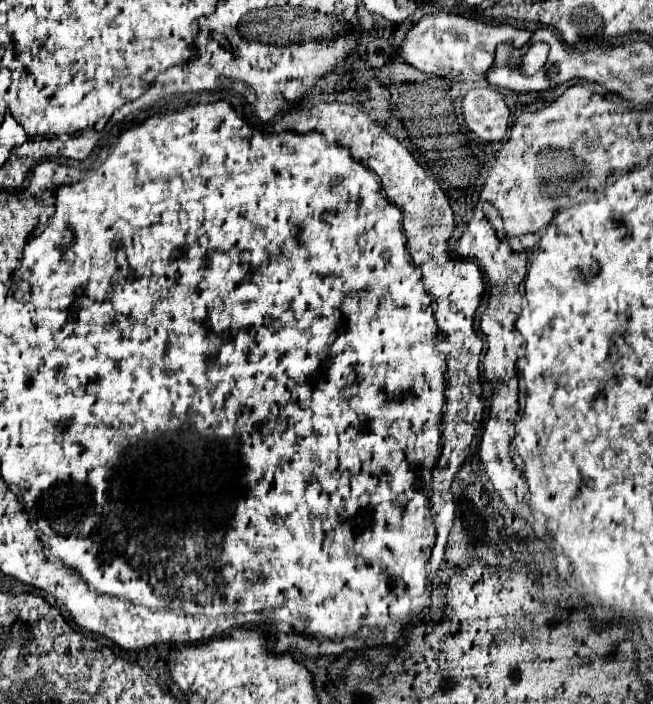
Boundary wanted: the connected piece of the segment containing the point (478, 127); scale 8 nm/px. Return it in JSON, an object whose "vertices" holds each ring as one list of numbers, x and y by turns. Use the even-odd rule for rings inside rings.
{"vertices":[[490,86,470,90,462,102,466,126,484,142,502,142,508,132,510,108,500,92]]}

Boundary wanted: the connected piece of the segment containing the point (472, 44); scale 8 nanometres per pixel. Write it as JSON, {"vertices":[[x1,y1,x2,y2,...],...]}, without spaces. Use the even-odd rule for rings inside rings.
{"vertices":[[440,12,434,16,422,18,404,38,400,44,400,56,418,68,420,72,434,74,446,80,484,80,486,72,494,64,494,52,498,44,512,44,514,48,522,48,530,42,530,32,514,28,510,24,502,26,490,26,490,24,480,24,475,19,454,16,454,14]]}

